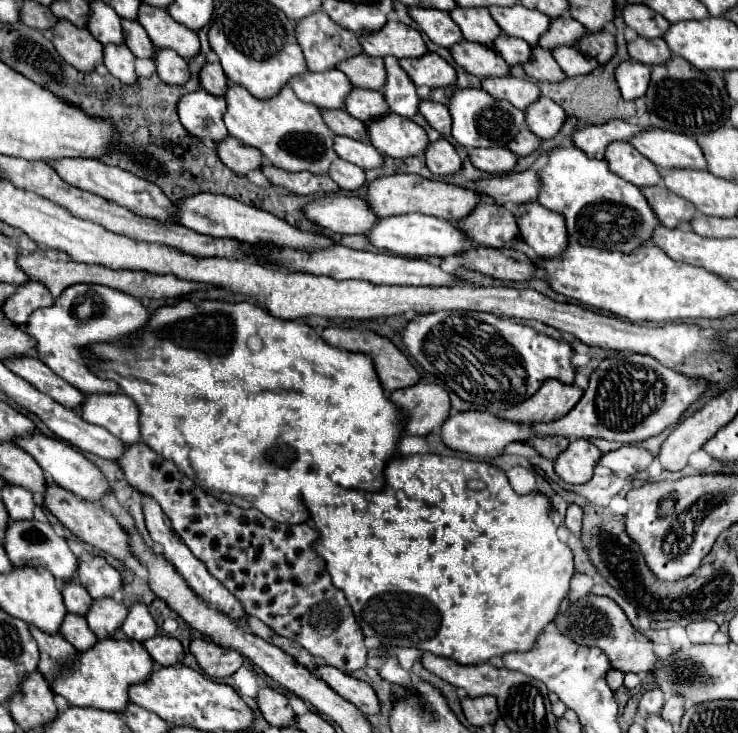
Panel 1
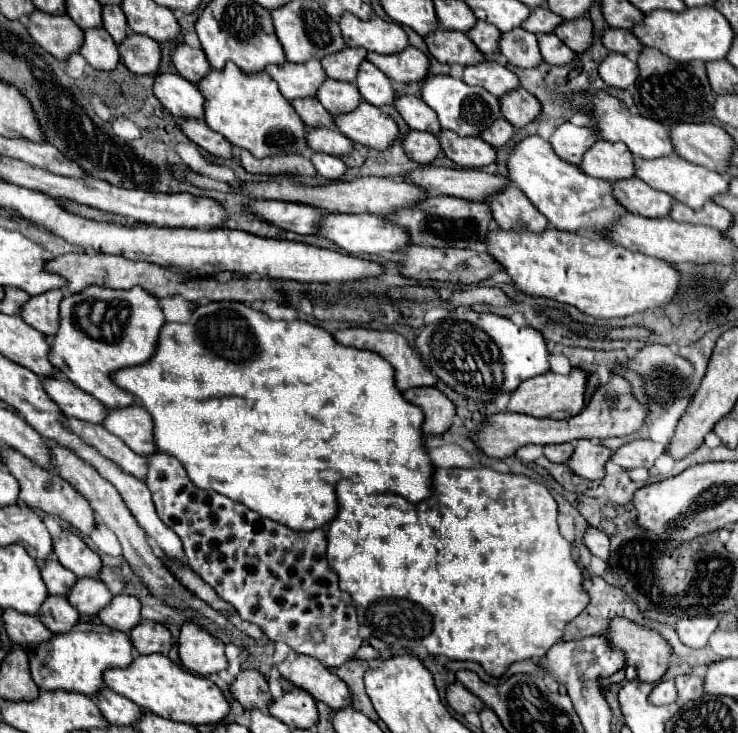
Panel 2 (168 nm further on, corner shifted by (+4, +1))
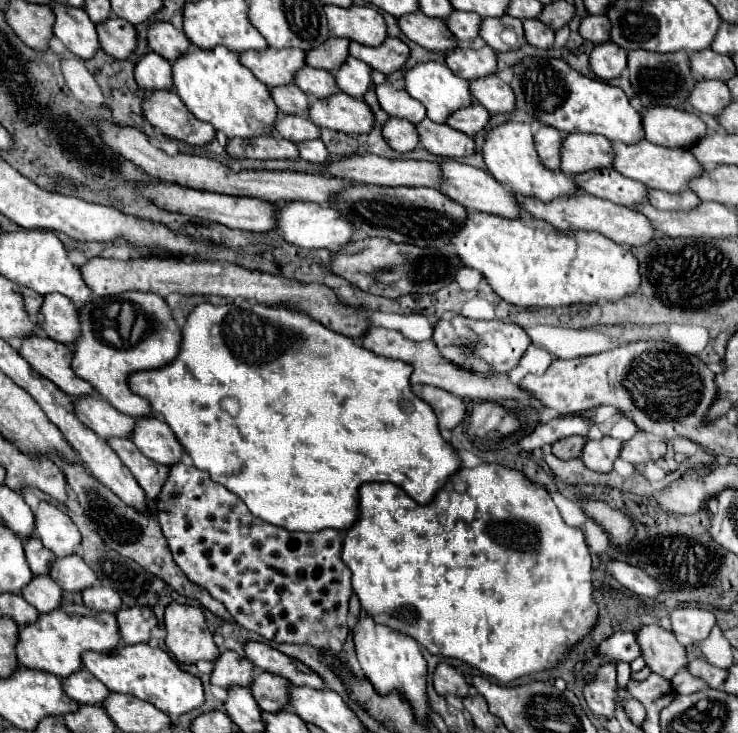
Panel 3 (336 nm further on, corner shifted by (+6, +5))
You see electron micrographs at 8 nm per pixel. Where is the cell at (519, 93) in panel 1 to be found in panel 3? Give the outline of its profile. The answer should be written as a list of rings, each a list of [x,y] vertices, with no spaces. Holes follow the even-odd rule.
[[[488,45],[482,49],[454,49],[446,57],[446,65],[452,73],[466,81],[476,81],[498,73],[496,53]]]

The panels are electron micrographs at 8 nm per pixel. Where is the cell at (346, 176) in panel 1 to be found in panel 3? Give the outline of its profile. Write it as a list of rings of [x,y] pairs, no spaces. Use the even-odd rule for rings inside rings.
[[[320,139],[298,143],[298,151],[300,151],[300,157],[310,163],[326,163],[328,161],[326,145]]]

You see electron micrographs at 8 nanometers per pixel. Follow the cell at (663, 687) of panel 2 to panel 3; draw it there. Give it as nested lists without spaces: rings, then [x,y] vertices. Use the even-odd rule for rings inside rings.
[[[682,669],[680,673],[676,673],[670,683],[672,683],[674,693],[678,693],[678,695],[688,695],[688,693],[694,693],[694,691],[706,687],[698,677],[692,677],[692,675],[690,675],[688,671],[684,671],[684,669]]]

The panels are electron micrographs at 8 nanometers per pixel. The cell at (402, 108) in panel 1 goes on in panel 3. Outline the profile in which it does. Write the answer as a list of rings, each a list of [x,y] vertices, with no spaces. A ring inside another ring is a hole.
[[[348,57],[334,77],[344,93],[362,99],[372,85],[372,67],[356,57]]]

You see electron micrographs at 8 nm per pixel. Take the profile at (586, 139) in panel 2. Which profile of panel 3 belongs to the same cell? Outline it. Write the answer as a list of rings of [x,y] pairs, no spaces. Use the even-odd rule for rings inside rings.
[[[542,127],[538,133],[534,133],[538,157],[548,169],[554,169],[554,171],[560,169],[560,157],[562,157],[560,149],[562,149],[564,137],[566,133],[554,127]]]

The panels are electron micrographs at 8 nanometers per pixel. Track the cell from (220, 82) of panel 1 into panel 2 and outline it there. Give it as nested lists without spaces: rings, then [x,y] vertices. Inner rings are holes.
[[[178,43],[176,49],[170,55],[174,69],[188,81],[196,83],[200,77],[204,77],[204,73],[210,71],[210,65],[204,57],[202,49],[194,49],[186,43]]]

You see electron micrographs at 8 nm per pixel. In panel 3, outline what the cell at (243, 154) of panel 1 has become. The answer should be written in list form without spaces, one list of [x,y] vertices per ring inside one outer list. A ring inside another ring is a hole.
[[[174,91],[148,93],[144,101],[144,115],[148,123],[166,137],[190,145],[206,145],[216,137],[216,129],[210,123],[198,121]]]

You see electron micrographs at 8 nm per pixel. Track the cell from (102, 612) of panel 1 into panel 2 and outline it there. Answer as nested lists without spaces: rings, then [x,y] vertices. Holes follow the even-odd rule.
[[[98,577],[76,579],[76,583],[68,591],[68,601],[72,603],[72,607],[88,615],[96,615],[104,605],[108,605],[110,599],[112,593]]]

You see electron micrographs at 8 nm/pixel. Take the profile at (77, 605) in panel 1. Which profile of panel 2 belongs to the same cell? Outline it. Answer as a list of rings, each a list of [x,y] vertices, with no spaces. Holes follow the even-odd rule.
[[[54,557],[40,565],[40,573],[50,595],[66,595],[72,583],[76,581],[76,577],[68,569],[64,569]]]

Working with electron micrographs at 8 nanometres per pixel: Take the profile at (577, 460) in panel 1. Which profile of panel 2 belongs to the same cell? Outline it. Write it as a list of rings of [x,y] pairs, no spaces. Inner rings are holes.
[[[580,439],[576,441],[576,451],[574,457],[568,461],[568,467],[582,479],[602,479],[604,465],[608,463],[610,455],[612,451],[600,441]]]

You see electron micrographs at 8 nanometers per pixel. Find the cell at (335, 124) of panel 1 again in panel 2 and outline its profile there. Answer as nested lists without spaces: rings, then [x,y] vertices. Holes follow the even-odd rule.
[[[314,97],[292,99],[290,103],[306,127],[334,127],[332,115]]]

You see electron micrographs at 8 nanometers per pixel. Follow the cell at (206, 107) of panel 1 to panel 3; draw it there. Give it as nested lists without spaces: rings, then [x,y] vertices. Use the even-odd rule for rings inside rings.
[[[158,53],[144,55],[134,69],[136,83],[146,91],[168,91],[172,89],[172,65]]]

